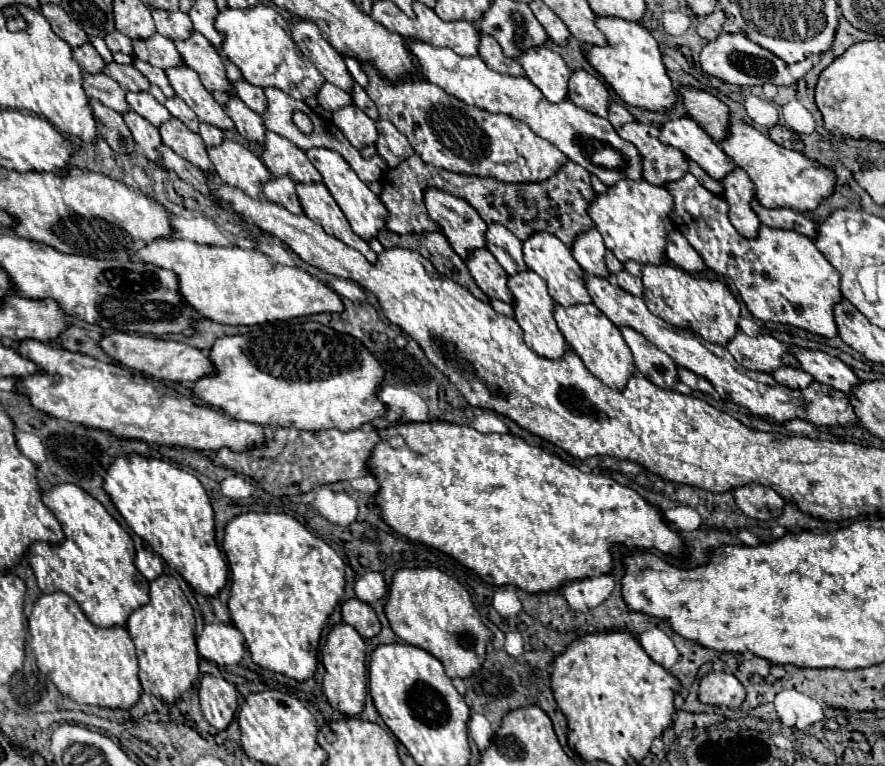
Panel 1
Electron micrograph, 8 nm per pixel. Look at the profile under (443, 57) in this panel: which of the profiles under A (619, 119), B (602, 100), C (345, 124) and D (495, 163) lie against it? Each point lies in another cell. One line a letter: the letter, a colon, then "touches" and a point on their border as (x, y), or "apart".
A: touches (610, 123)
B: touches (584, 109)
C: apart
D: touches (496, 113)

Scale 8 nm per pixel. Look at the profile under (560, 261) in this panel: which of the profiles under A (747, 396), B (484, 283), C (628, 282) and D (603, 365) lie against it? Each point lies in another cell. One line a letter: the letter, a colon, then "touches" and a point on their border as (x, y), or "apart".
A: touches (586, 288)
B: apart
C: apart
D: touches (571, 304)

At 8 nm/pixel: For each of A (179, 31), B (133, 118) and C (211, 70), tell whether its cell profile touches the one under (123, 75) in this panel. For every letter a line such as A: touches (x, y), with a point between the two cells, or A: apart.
A: apart
B: apart
C: apart

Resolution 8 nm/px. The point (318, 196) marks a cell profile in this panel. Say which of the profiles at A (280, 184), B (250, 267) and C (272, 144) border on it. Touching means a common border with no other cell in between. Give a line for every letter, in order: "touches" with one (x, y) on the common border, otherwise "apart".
A: touches (298, 198)
B: apart
C: touches (308, 183)

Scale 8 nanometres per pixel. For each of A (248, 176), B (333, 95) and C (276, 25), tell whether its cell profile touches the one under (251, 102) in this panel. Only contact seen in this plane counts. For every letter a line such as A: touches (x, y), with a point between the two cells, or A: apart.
A: apart
B: apart
C: touches (252, 83)

